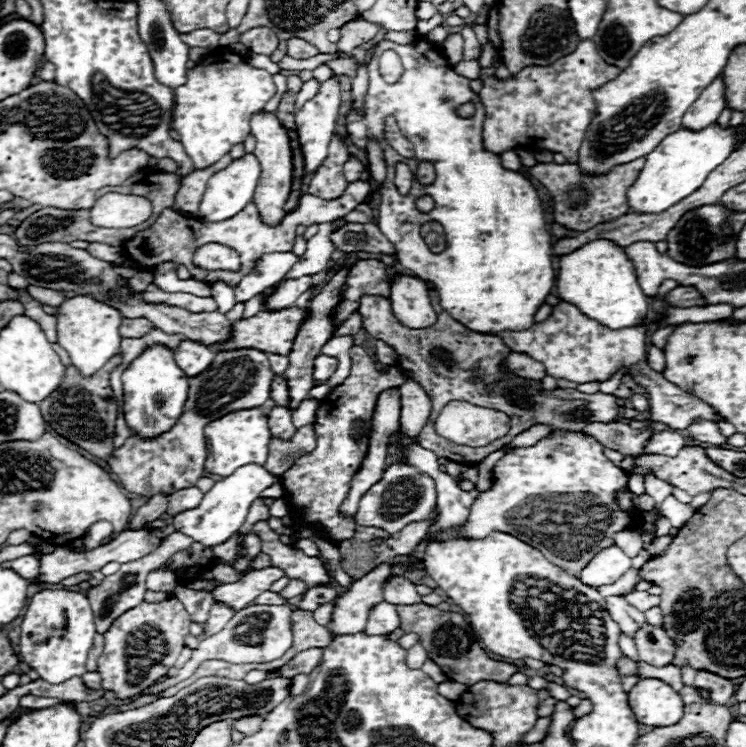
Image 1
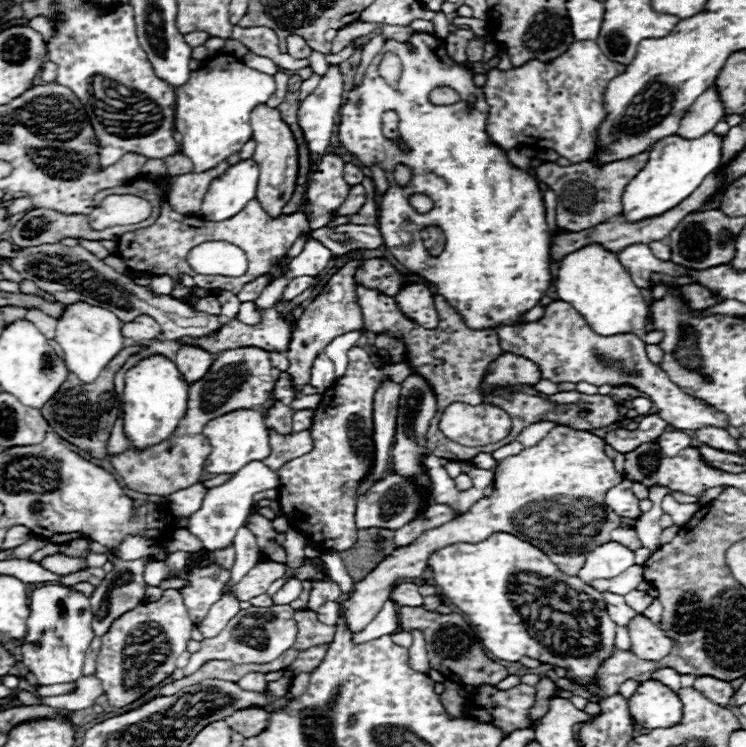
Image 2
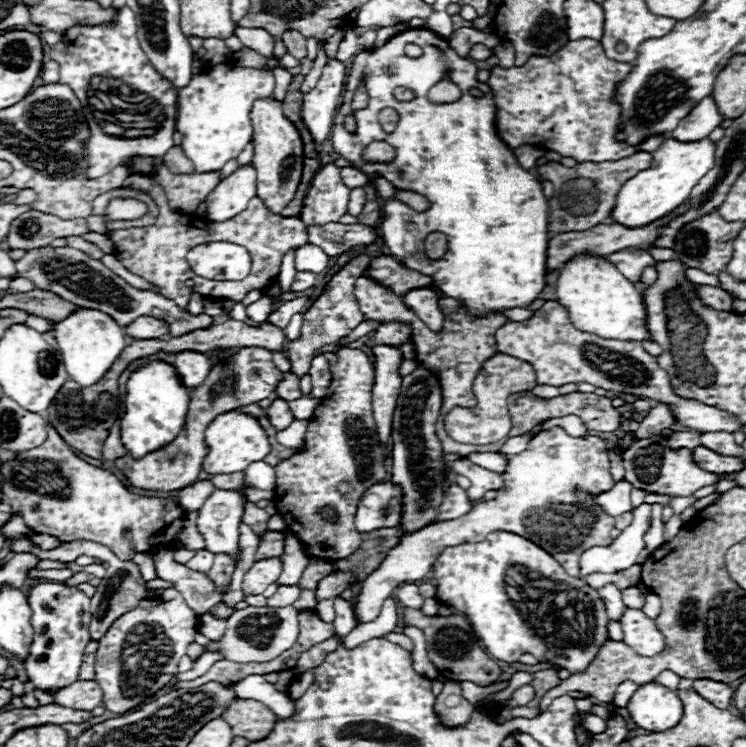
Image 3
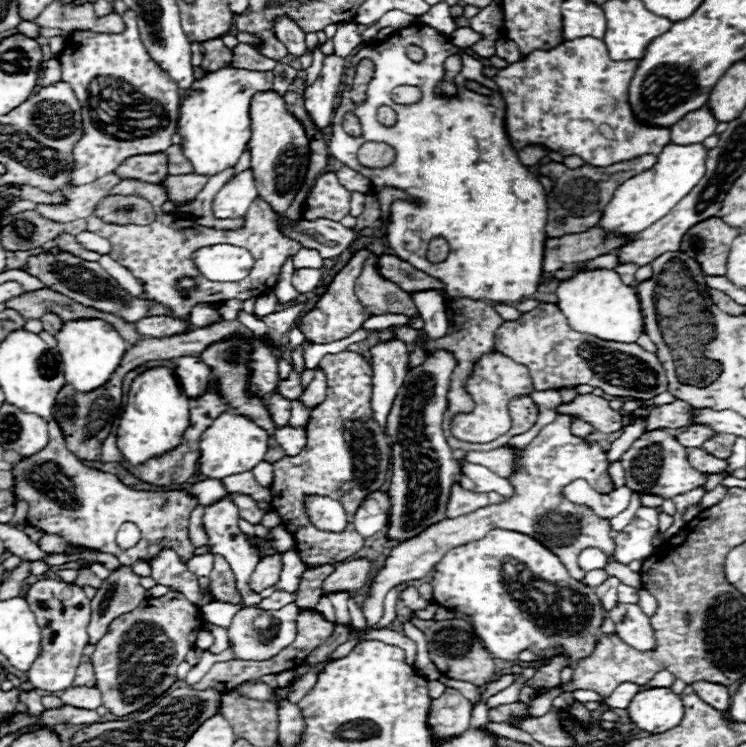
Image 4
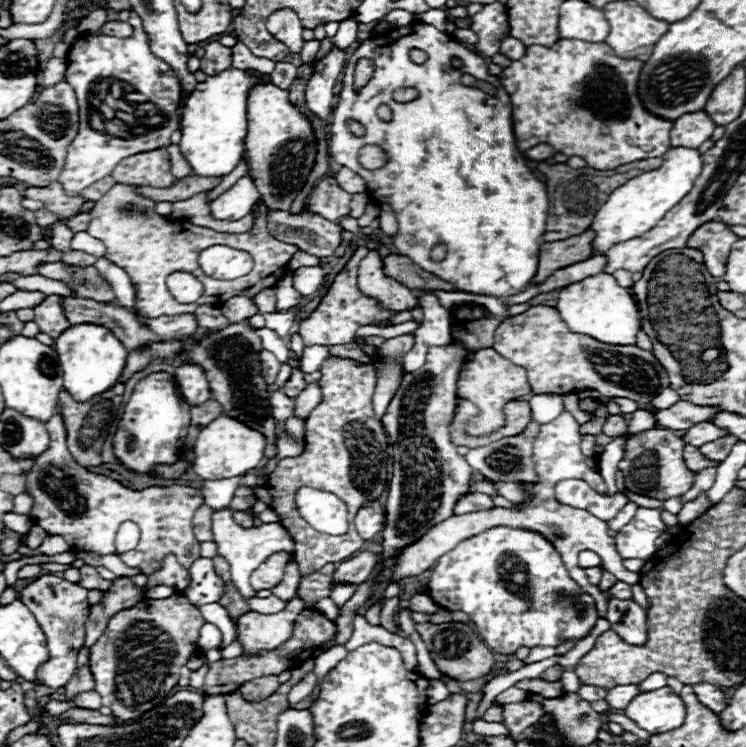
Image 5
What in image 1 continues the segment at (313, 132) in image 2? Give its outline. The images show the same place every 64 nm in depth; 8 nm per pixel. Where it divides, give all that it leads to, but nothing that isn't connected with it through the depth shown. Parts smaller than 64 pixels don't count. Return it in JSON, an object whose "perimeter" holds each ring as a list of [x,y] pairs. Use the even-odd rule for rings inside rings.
{"perimeter":[[[332,76],[330,80],[326,80],[318,94],[308,100],[298,112],[296,112],[296,128],[298,128],[298,138],[300,138],[300,144],[302,144],[302,152],[304,152],[304,160],[306,160],[306,172],[312,174],[318,170],[320,162],[324,162],[326,154],[328,154],[328,146],[330,146],[330,140],[332,140],[332,134],[334,134],[334,124],[336,124],[336,118],[338,118],[338,110],[340,110],[340,104],[342,104],[342,98],[340,98],[340,82],[336,76]]]}

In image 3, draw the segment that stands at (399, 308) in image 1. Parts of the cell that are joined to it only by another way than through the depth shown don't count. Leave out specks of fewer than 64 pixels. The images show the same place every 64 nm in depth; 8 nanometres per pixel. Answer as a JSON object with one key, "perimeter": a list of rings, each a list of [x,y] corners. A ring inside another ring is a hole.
{"perimeter":[[[410,290],[408,294],[404,294],[404,302],[432,332],[440,332],[444,326],[444,314],[438,306],[438,300],[440,296],[434,290]]]}

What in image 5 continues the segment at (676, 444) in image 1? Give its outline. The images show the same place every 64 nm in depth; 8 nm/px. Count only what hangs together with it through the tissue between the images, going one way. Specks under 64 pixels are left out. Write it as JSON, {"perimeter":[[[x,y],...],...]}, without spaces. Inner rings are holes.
{"perimeter":[[[700,422],[700,426],[692,426],[692,430],[686,430],[686,436],[682,440],[692,446],[702,446],[706,442],[714,442],[724,436],[728,436],[724,428],[718,428],[712,422]]]}

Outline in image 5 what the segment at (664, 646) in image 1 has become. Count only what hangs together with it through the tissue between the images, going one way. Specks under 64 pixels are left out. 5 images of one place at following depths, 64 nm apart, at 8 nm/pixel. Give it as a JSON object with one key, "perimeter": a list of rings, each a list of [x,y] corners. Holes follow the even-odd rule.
{"perimeter":[[[608,600],[608,612],[606,620],[612,626],[612,630],[628,644],[644,644],[646,642],[646,612],[642,606],[638,606],[634,600]]]}

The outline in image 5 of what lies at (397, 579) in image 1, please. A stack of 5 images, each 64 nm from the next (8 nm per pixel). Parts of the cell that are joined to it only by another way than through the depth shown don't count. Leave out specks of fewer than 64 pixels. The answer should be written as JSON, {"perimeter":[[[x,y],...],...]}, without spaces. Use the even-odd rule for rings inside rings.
{"perimeter":[[[412,594],[408,600],[408,608],[422,614],[436,614],[440,610],[440,606],[426,594]]]}

